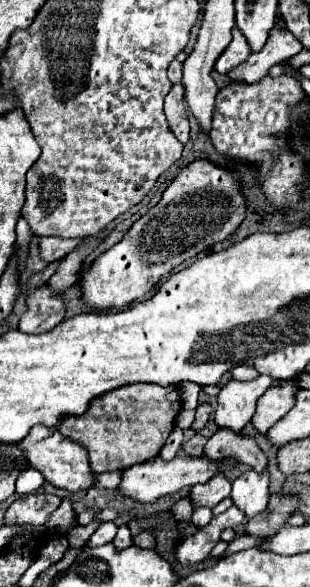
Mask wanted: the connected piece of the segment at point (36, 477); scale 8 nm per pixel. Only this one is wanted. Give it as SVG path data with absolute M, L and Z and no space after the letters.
M28 469L28 471L24 471L24 473L18 477L16 493L20 493L20 495L28 495L28 493L38 491L42 485L44 485L44 477L42 477L42 473L40 473L40 471L34 471L34 469Z

